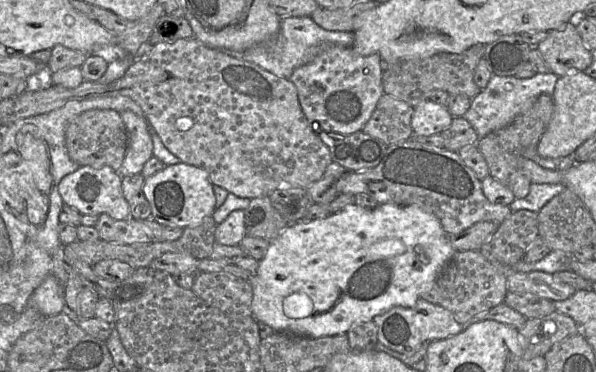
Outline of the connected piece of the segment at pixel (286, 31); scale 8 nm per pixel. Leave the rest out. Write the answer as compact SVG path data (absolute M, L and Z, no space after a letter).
M282 17L279 31L269 39L249 49L237 52L225 50L231 55L252 62L281 78L289 79L293 72L302 65L311 62L322 48L328 44L352 46L352 31L330 31L316 24L311 17Z

